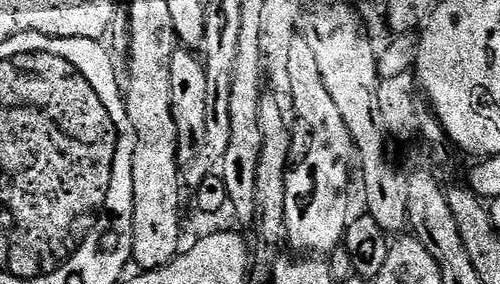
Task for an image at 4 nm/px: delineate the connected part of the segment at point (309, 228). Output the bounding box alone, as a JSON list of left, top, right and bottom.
[286,37,359,257]

